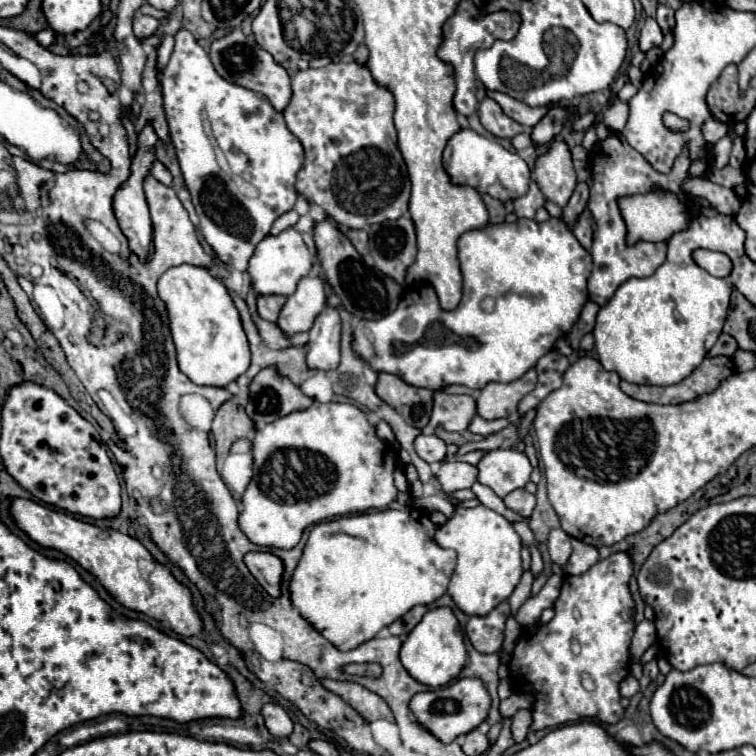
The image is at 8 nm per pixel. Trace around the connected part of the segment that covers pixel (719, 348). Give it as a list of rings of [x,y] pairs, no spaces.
[[[721,334],[715,346],[709,350],[707,356],[733,356],[739,346],[735,344],[735,338],[731,334]]]

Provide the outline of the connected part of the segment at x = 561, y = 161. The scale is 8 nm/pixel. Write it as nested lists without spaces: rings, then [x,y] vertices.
[[[553,140],[545,154],[535,160],[533,180],[539,184],[543,196],[559,206],[565,206],[575,190],[577,178],[571,162],[571,150],[567,142]]]

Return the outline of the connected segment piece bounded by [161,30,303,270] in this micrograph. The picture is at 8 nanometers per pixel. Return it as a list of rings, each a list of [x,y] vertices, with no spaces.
[[[179,30],[175,50],[161,72],[163,110],[169,124],[169,138],[199,214],[199,230],[229,270],[247,270],[255,246],[269,234],[273,222],[295,204],[295,174],[303,166],[303,146],[291,134],[281,112],[267,104],[265,96],[225,82],[213,68],[209,54],[199,46],[191,32]]]

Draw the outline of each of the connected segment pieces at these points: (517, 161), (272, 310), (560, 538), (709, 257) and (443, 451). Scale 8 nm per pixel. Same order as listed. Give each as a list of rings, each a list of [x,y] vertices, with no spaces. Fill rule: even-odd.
[[[461,128],[461,132],[457,132],[447,142],[447,148],[443,152],[443,164],[453,182],[469,184],[477,192],[489,194],[501,202],[523,196],[527,192],[529,180],[531,180],[531,172],[519,154],[511,154],[501,144],[497,144],[485,136],[479,136],[473,130],[465,130],[465,128]]]
[[[275,294],[259,296],[257,298],[257,312],[259,312],[259,316],[269,320],[269,322],[275,322],[279,318],[279,312],[281,312],[285,300],[287,300],[285,296],[275,296]]]
[[[553,528],[549,532],[547,548],[549,548],[551,560],[565,566],[571,556],[571,536],[567,532],[563,532],[563,528]]]
[[[697,250],[697,252],[693,254],[693,258],[695,258],[695,262],[697,262],[701,268],[705,268],[705,270],[707,270],[709,274],[713,274],[713,276],[725,278],[725,276],[731,274],[733,264],[731,264],[731,260],[729,260],[725,254],[721,254],[721,252]]]
[[[419,434],[415,440],[415,450],[429,464],[439,464],[447,456],[447,444],[437,434]]]

